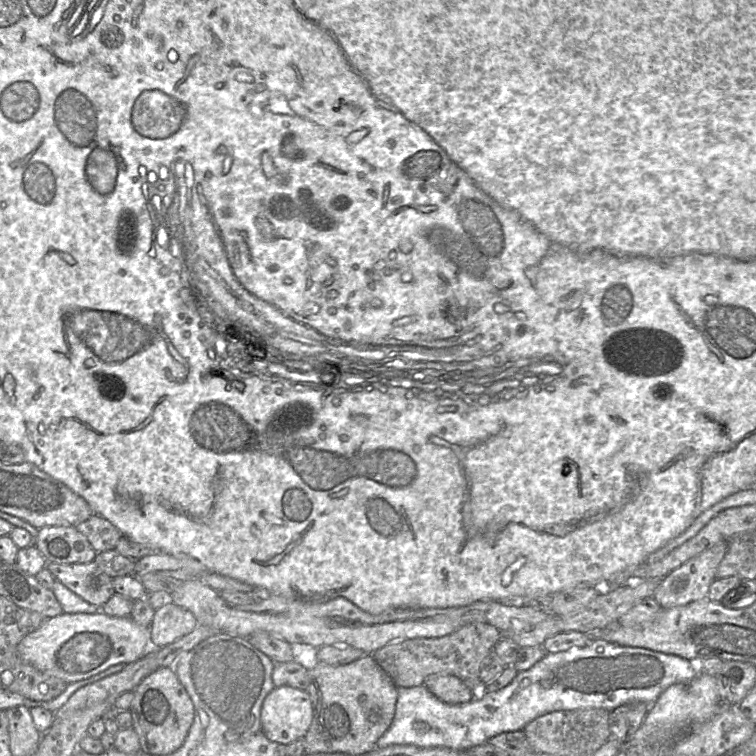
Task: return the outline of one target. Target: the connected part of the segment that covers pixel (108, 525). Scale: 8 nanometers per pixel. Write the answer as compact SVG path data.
M93 514L75 527L98 553L115 549L122 537L121 532L110 521L99 515Z

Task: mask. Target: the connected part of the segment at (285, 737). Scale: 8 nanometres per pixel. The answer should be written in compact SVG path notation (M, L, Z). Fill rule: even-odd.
M274 687L263 701L260 721L270 741L287 745L304 738L312 719L313 706L305 690Z

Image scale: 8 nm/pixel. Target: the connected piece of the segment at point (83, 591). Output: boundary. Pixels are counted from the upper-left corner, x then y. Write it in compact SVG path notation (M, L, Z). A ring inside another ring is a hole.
M93 560L89 563L47 563L46 568L64 586L88 603L102 607L115 591L113 578Z

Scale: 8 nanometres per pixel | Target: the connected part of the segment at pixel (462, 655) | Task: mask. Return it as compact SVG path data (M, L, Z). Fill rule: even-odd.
M471 623L440 637L419 637L395 641L376 650L371 655L391 677L397 687L416 687L434 674L454 675L472 691L474 698L480 697L480 670L484 659L501 639L501 633L487 623Z

